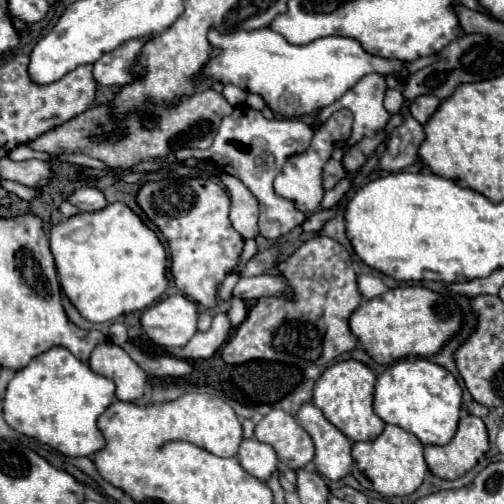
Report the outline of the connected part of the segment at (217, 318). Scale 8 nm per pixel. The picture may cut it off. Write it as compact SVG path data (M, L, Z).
M220 312L214 314L208 332L196 332L194 338L184 348L164 348L164 350L178 358L210 358L224 344L228 332L230 332L228 314Z

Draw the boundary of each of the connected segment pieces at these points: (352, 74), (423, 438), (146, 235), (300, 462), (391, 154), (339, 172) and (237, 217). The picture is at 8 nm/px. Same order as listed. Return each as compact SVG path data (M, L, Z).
M210 28L208 42L212 48L218 48L220 54L212 56L196 76L218 80L222 84L234 84L246 92L254 92L262 96L272 112L282 118L300 118L336 102L366 74L396 74L396 78L402 78L404 74L404 64L400 60L368 56L368 52L364 52L356 40L340 36L328 36L304 46L294 46L270 28L236 32L218 32L216 28Z
M424 358L398 360L388 366L376 380L374 412L386 422L414 434L424 446L448 444L458 428L458 412L462 404L462 390L456 378L442 366Z
M108 204L100 212L78 212L72 218L52 226L50 250L56 260L56 272L64 294L70 298L82 318L90 322L108 322L122 314L148 308L166 290L166 250L158 236L126 204Z
M280 408L270 410L270 414L256 424L254 436L256 440L270 444L276 450L278 460L290 470L304 468L314 458L314 444L308 432Z
M404 100L400 114L402 114L402 124L396 126L390 134L390 140L386 144L384 154L378 160L378 168L386 172L400 172L408 166L412 166L418 160L418 146L424 140L424 130L422 124L416 122L408 110L410 102Z
M328 160L324 164L324 170L322 170L322 184L324 184L324 190L330 190L336 186L336 182L340 178L344 178L346 172L344 172L344 166L336 160Z
M222 174L222 184L230 192L232 210L230 210L230 222L232 226L242 234L242 238L256 238L258 236L258 200L254 194L234 176Z

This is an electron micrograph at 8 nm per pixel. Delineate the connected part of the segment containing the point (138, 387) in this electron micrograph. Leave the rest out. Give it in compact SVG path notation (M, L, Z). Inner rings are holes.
M112 342L98 344L88 364L96 374L102 374L114 380L118 400L134 402L142 398L144 384L146 384L146 372L126 354L124 348Z

